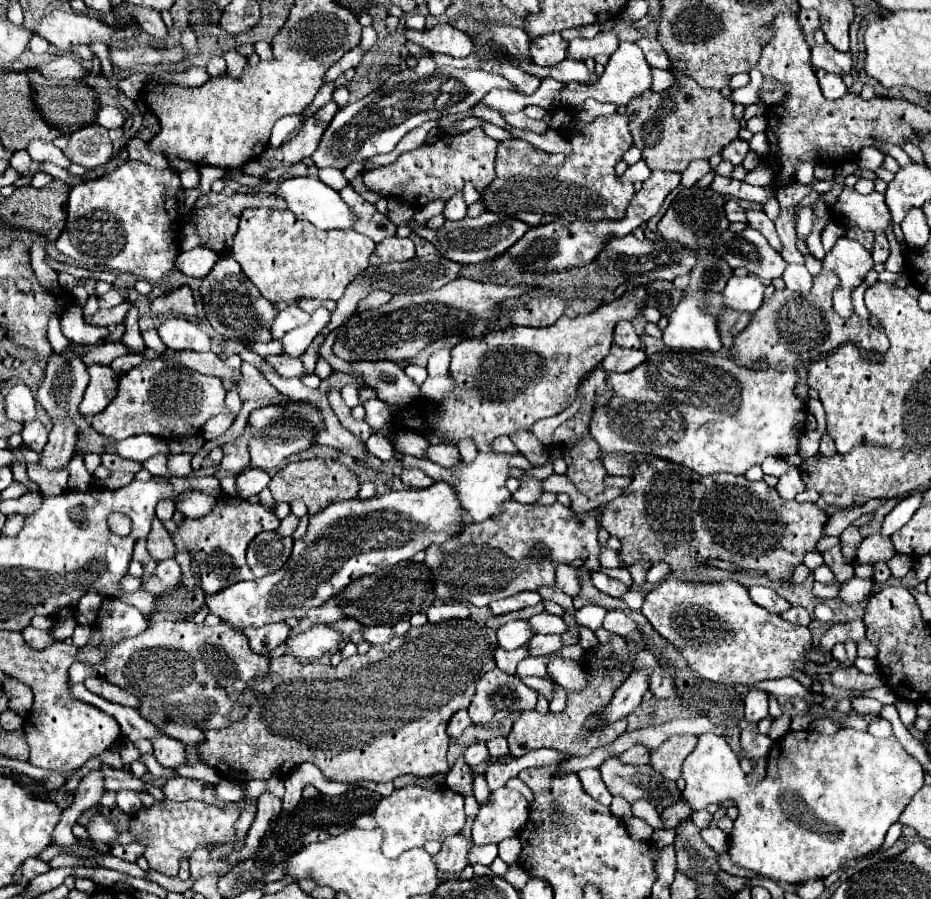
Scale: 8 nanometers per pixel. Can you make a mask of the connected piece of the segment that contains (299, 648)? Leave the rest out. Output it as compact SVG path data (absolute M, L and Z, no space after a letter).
M318 625L308 629L306 633L300 633L298 637L288 637L286 647L288 653L294 657L308 657L318 659L326 653L334 655L340 651L340 643L344 641L344 635L328 625Z

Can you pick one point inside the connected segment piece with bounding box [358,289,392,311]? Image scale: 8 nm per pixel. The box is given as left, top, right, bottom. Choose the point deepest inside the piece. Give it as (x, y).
(376, 299)

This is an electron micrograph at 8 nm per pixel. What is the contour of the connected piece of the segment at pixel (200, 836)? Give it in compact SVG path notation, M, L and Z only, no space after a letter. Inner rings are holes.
M156 801L150 809L140 809L140 813L130 821L130 833L136 837L136 841L146 843L144 857L148 859L150 867L164 875L176 875L180 869L180 859L190 857L190 853L196 849L196 845L232 845L234 843L234 823L240 815L238 803L230 805L228 809L220 809L208 803L200 801Z

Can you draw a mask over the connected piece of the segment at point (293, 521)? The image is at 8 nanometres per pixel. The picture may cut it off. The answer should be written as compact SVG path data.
M288 513L282 521L280 521L280 527L276 529L276 533L280 535L280 537L286 537L286 535L292 535L292 531L296 529L296 525L298 525L298 517L294 515L294 513Z

